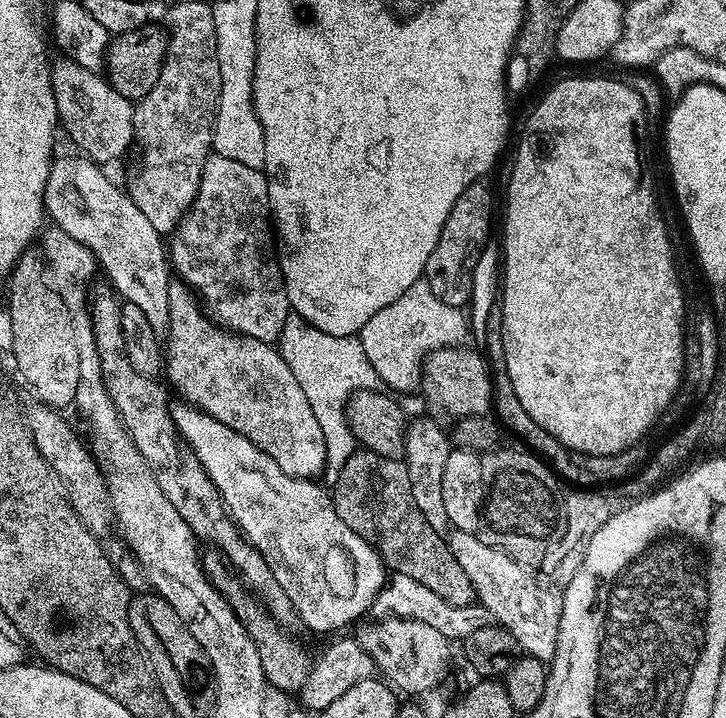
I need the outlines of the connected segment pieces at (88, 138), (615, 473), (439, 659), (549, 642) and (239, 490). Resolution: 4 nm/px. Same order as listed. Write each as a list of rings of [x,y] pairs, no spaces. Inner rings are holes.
[[[59,59],[52,60],[52,89],[59,127],[63,135],[65,132],[89,160],[108,166],[111,160],[118,159],[128,147],[133,147],[133,101],[118,94],[118,90],[114,90],[103,75],[73,60]]]
[[[492,306],[488,317],[484,320],[485,349],[483,348],[483,351],[486,353],[488,367],[492,373],[492,408],[495,419],[507,431],[509,428],[514,435],[521,436],[525,440],[523,443],[539,456],[559,479],[561,476],[562,479],[569,480],[572,486],[592,490],[597,486],[604,486],[600,484],[612,484],[615,480],[623,482],[636,475],[650,457],[649,449],[644,449],[644,446],[635,444],[618,454],[582,454],[578,450],[570,450],[566,446],[562,446],[562,442],[558,442],[558,438],[554,438],[554,434],[550,434],[550,430],[542,430],[542,426],[538,426],[538,422],[534,422],[534,418],[530,418],[530,414],[526,414],[522,402],[518,402],[518,394],[514,394],[514,386],[510,383],[510,373],[506,371],[506,350],[502,346],[501,330],[502,310],[498,306]]]
[[[390,616],[376,623],[380,624],[361,623],[361,628],[354,632],[354,639],[375,661],[379,675],[401,693],[428,692],[438,687],[444,676],[444,663],[448,660],[449,640],[438,634],[434,626],[403,620],[401,616]]]
[[[453,531],[451,536],[450,547],[454,558],[458,566],[466,570],[466,578],[470,578],[475,599],[485,608],[489,617],[510,630],[527,655],[551,662],[556,653],[558,626],[562,618],[564,598],[561,589],[549,584],[531,567],[520,564],[513,556],[507,556],[501,548],[483,544],[476,532]]]
[[[178,402],[172,404],[172,421],[180,434],[180,439],[187,444],[188,449],[198,458],[198,462],[206,470],[206,474],[214,482],[214,486],[218,490],[218,494],[222,498],[222,502],[228,507],[228,514],[232,520],[240,527],[240,533],[246,537],[257,550],[262,554],[262,558],[266,560],[266,566],[270,566],[270,570],[274,570],[274,578],[278,578],[278,586],[282,586],[282,590],[286,590],[286,598],[290,598],[290,602],[294,606],[299,623],[306,624],[314,632],[336,632],[339,628],[347,626],[351,620],[359,621],[364,611],[371,609],[376,601],[376,596],[383,590],[386,583],[386,565],[384,559],[380,557],[380,553],[367,544],[362,537],[359,536],[350,526],[346,526],[346,522],[342,522],[342,518],[338,518],[338,514],[332,505],[331,495],[315,479],[305,478],[303,476],[291,476],[286,474],[286,470],[282,470],[282,466],[278,466],[278,462],[274,462],[274,458],[270,458],[270,454],[263,452],[258,446],[254,446],[254,442],[250,442],[242,434],[238,434],[234,430],[230,430],[230,426],[226,426],[222,422],[218,422],[218,418],[214,418],[210,414],[206,414],[201,408],[195,408],[187,402]]]

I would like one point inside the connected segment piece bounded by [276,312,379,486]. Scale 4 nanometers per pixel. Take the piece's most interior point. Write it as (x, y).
(329, 368)

